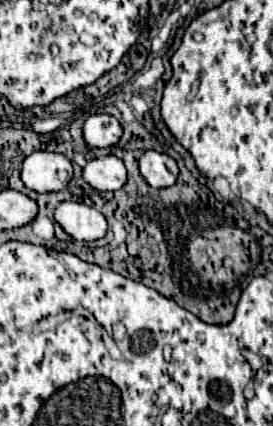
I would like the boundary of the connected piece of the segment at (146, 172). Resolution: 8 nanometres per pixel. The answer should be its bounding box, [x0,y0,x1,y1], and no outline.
[138,150,178,188]

